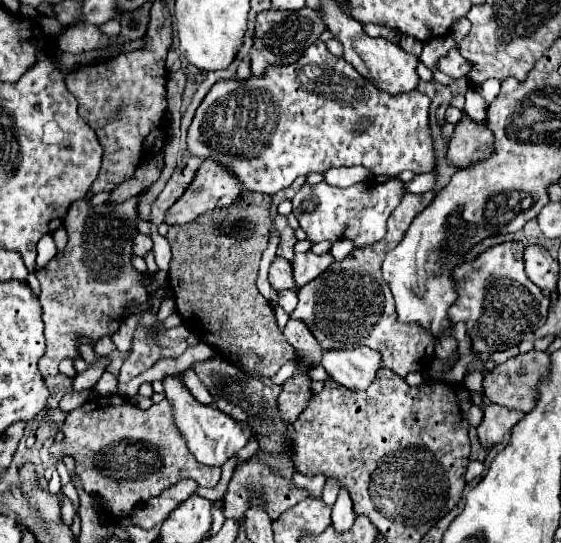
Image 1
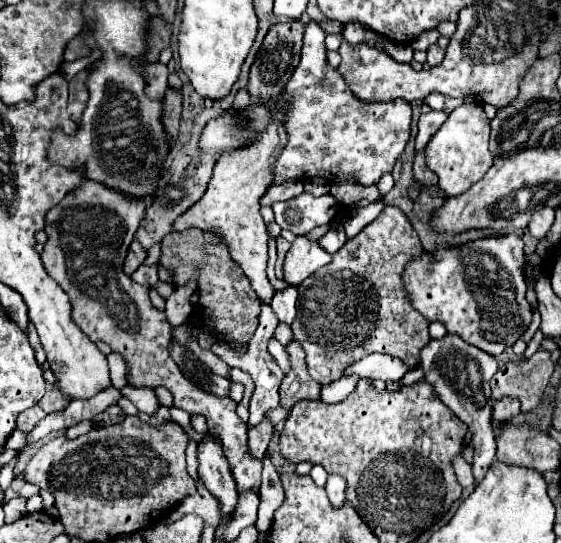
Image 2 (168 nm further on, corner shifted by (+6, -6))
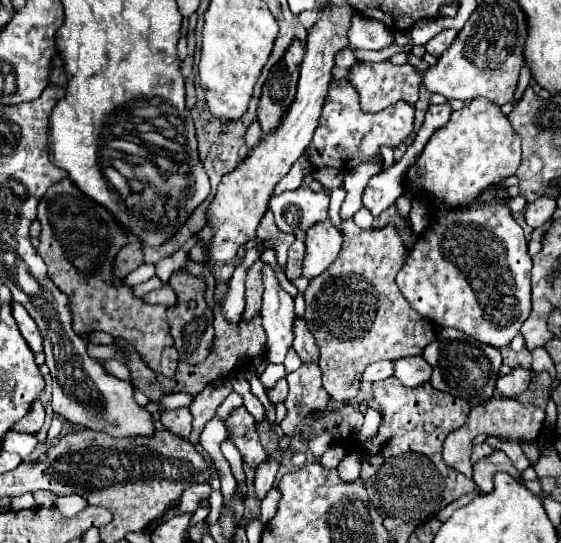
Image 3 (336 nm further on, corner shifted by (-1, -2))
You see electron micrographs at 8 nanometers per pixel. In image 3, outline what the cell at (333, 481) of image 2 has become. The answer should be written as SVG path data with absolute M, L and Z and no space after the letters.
M357 450L347 452L347 456L339 462L337 470L341 474L341 480L345 480L345 482L357 480L359 478L359 472L361 472L361 456L357 454Z

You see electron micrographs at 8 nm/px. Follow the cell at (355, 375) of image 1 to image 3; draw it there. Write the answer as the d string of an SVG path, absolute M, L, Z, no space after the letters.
M423 356L413 358L399 358L395 360L395 378L401 380L403 386L421 386L421 382L429 382L431 366L425 362Z

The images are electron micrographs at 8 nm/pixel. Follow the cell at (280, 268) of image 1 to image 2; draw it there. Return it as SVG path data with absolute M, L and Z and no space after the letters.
M288 286L284 290L276 290L272 298L272 310L276 312L280 322L290 324L296 316L296 300L298 300L298 290L294 286Z

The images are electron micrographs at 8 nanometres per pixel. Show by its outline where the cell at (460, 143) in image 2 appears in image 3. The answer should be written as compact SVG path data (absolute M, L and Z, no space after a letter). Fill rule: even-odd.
M475 98L471 100L467 106L463 106L461 110L453 112L449 122L445 126L441 126L441 130L435 130L433 132L433 138L429 138L429 142L425 144L423 152L417 156L415 164L405 172L405 178L403 178L403 188L409 188L417 198L425 198L431 206L433 206L433 212L429 216L429 226L427 230L419 236L411 256L407 258L407 262L403 264L403 268L399 270L397 274L397 286L401 288L403 296L407 298L407 302L425 318L429 318L433 324L437 326L451 326L451 328L457 328L461 330L463 334L475 338L477 342L483 342L483 344L491 344L495 348L501 348L501 346L507 346L521 330L521 324L527 320L529 312L531 312L531 284L527 280L525 284L525 272L529 272L531 276L531 256L527 254L527 240L523 236L523 230L521 226L513 220L511 216L511 208L507 206L507 192L505 192L505 186L501 186L501 182L509 176L513 176L517 172L521 164L521 136L513 130L513 126L509 126L509 118L499 110L497 104L489 102L487 98ZM485 190L495 190L495 198L489 200L489 202L479 202L479 196L485 192Z

